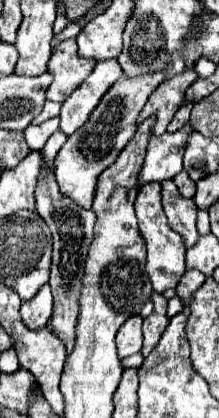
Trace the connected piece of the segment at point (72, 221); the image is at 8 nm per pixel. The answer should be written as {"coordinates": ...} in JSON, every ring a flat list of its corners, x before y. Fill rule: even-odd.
{"coordinates":[[53,174,39,176,39,184,35,190,37,200,37,214,45,220,53,234,53,258,51,258,51,278,49,286,53,290,53,314,47,322,47,328,65,344,67,354,71,354,75,344,75,326,79,316,79,294,81,294,81,280,83,280,83,266,87,260,87,250,91,246,93,238,93,224,95,214,91,210,81,208,71,198,63,196,59,192,59,186,55,182]]}

